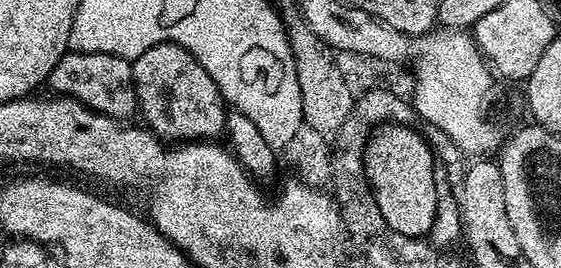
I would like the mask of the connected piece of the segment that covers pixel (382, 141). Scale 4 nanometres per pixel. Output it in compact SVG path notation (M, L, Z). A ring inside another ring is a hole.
M378 124L366 142L365 174L387 226L402 236L425 238L435 222L435 157L429 141L408 124Z

